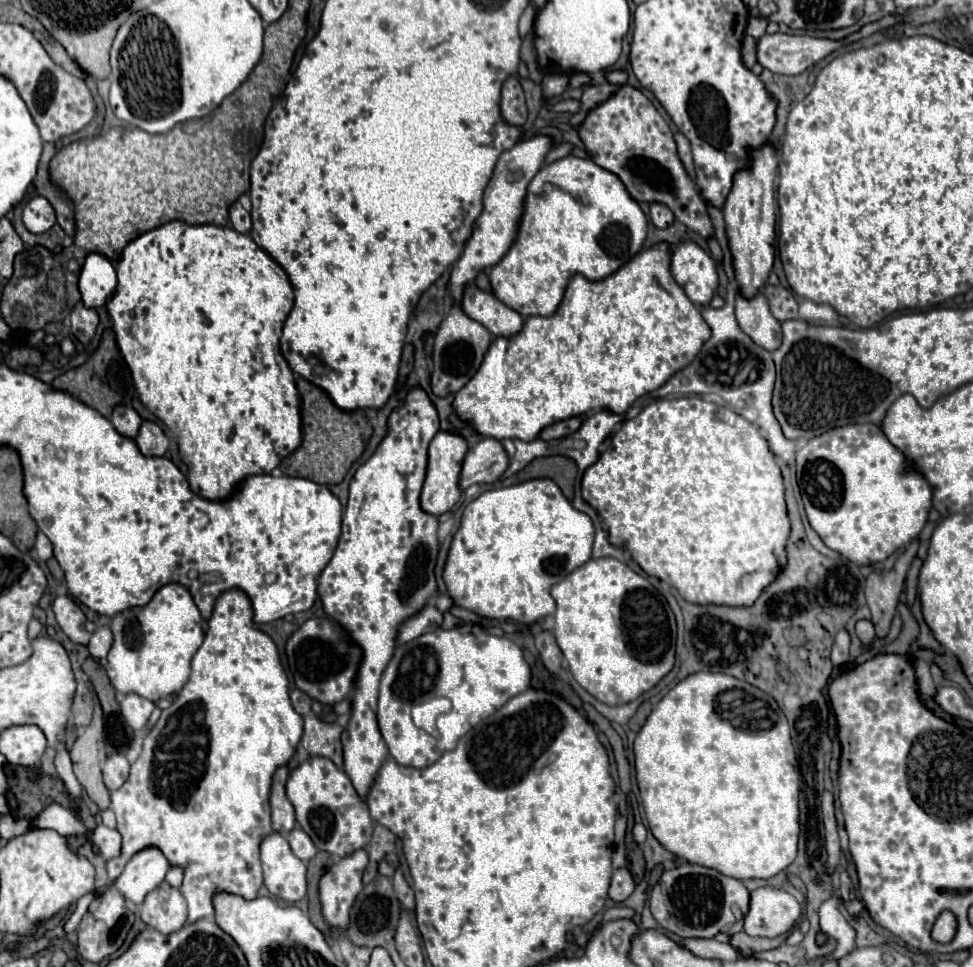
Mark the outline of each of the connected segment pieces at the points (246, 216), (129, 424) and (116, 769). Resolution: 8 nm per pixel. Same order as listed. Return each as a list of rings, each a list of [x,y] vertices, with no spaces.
[[[234,202],[230,206],[230,220],[232,220],[232,226],[238,232],[250,232],[250,228],[252,228],[252,224],[250,224],[250,212],[246,212],[240,202]]]
[[[116,406],[110,422],[126,438],[136,438],[138,430],[142,426],[142,418],[136,414],[136,410],[132,406]]]
[[[110,754],[104,760],[102,774],[104,774],[106,788],[108,790],[118,790],[126,782],[126,778],[130,774],[130,762],[122,754]]]

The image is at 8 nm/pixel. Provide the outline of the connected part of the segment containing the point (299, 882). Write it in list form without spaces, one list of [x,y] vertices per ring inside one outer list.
[[[272,832],[262,840],[260,858],[264,886],[272,896],[290,904],[306,898],[306,864],[292,854],[282,834]]]

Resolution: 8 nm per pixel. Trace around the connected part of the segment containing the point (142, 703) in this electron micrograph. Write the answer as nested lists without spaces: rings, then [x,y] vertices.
[[[128,694],[120,702],[120,714],[128,728],[134,732],[142,730],[148,724],[148,718],[154,710],[154,704],[138,694]]]

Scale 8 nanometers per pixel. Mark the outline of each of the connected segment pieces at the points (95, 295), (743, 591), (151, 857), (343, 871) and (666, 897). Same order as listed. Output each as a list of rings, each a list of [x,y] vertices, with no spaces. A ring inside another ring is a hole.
[[[88,254],[80,270],[80,294],[88,308],[100,308],[116,288],[116,272],[102,254]]]
[[[698,396],[692,398],[662,398],[652,404],[648,404],[638,416],[632,420],[626,420],[622,428],[612,436],[610,448],[598,458],[596,464],[592,464],[582,478],[582,498],[588,502],[600,518],[608,526],[608,538],[614,546],[624,548],[632,554],[632,558],[640,564],[640,568],[648,576],[656,576],[660,580],[666,580],[670,586],[674,586],[680,596],[692,604],[724,604],[724,606],[750,606],[756,602],[756,598],[762,594],[762,590],[776,578],[776,574],[786,564],[786,540],[790,534],[790,522],[786,514],[784,504],[784,484],[780,468],[774,462],[774,454],[768,448],[766,438],[762,432],[744,420],[740,414],[726,406],[718,406],[712,402],[706,402]]]
[[[158,848],[140,850],[130,858],[124,872],[112,884],[106,884],[104,890],[114,886],[128,902],[142,904],[146,894],[164,882],[168,868],[168,860]]]
[[[356,850],[326,870],[320,880],[322,912],[330,926],[344,930],[348,926],[348,912],[362,890],[362,872],[368,864],[366,850]]]
[[[684,864],[674,870],[664,870],[658,884],[650,894],[650,910],[654,920],[668,932],[680,938],[714,938],[718,932],[736,934],[730,930],[748,912],[750,892],[736,880],[720,874],[718,870],[698,864]]]

